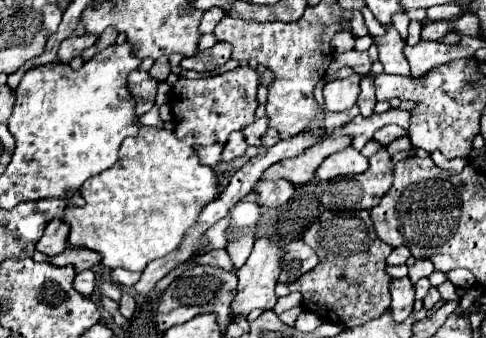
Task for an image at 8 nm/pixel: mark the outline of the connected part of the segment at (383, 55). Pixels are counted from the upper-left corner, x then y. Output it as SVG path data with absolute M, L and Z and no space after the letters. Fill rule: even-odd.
M392 24L384 26L386 34L384 36L374 36L374 44L378 46L380 52L380 62L384 66L386 74L400 74L400 76L410 76L410 66L402 54L404 40L396 32Z

